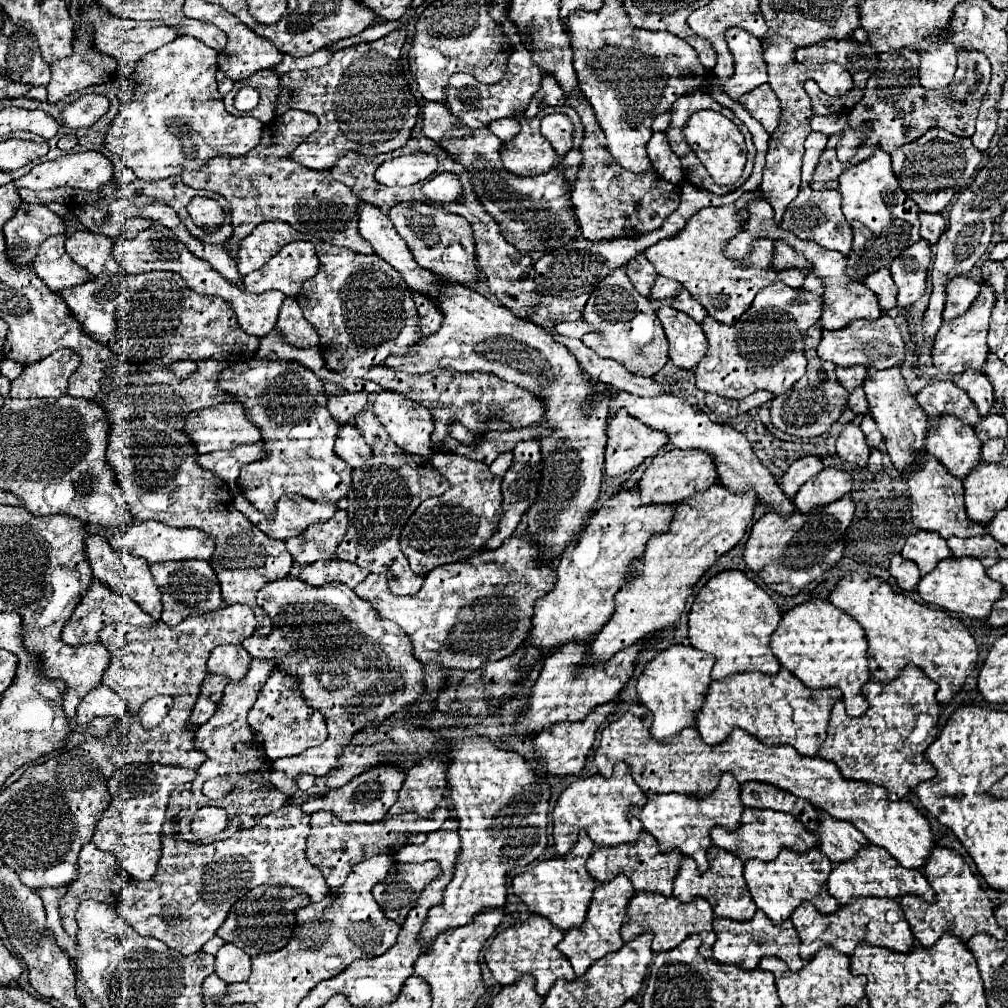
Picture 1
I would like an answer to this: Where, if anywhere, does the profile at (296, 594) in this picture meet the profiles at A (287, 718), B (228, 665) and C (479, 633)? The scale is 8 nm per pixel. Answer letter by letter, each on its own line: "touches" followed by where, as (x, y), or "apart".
A: touches (302, 692)
B: touches (246, 650)
C: touches (407, 636)

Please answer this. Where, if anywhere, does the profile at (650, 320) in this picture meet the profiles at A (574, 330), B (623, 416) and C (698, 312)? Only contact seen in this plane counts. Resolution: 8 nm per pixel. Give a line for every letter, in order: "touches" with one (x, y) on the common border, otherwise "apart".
A: touches (589, 324)
B: apart
C: apart

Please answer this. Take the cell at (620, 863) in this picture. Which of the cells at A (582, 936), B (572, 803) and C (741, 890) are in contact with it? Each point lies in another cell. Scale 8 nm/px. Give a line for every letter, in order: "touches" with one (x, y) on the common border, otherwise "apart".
A: touches (624, 875)
B: touches (622, 842)
C: touches (675, 875)

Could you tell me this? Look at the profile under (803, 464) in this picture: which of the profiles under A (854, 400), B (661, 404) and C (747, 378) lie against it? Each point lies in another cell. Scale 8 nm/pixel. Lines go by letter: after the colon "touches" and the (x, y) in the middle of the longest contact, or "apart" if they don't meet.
A: apart
B: touches (783, 491)
C: apart

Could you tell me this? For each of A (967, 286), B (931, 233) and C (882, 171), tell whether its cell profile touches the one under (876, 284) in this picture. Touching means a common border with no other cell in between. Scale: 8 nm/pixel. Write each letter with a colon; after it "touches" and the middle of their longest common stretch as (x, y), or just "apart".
A: apart
B: apart
C: touches (874, 270)

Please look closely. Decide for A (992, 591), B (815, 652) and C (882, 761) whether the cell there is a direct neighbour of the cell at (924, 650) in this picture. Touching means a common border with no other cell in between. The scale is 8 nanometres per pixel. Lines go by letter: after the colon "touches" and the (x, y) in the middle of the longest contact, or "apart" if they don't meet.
A: touches (946, 610)
B: touches (862, 629)
C: touches (922, 671)

